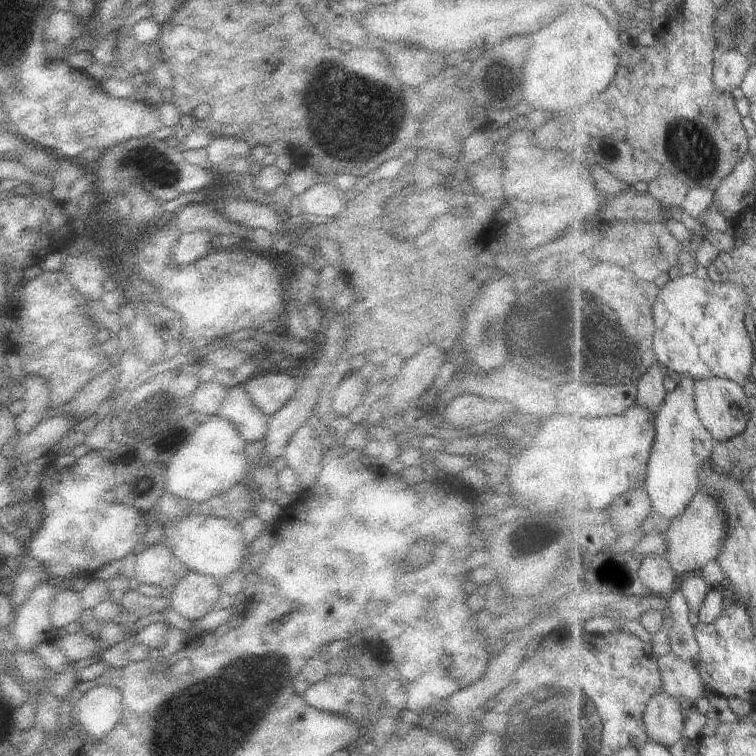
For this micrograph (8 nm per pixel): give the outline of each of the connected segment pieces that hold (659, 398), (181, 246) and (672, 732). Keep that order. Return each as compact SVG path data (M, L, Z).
M657 361L647 373L639 380L638 402L640 406L644 406L650 412L658 412L666 397L668 390L664 386L666 377L668 377L667 370L664 369L664 364Z
M200 230L192 233L179 233L176 248L172 250L172 258L178 266L188 266L208 254L212 250L212 239L216 234L210 234L208 230Z
M666 691L654 695L645 712L649 740L656 740L668 748L674 746L684 738L684 725L688 713L676 696Z

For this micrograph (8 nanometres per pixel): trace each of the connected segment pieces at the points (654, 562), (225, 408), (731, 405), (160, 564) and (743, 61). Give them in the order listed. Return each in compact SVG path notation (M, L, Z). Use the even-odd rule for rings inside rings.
M662 554L646 556L643 561L640 573L646 586L650 588L653 594L667 596L675 591L678 582L682 579L668 562L668 558Z
M242 384L234 385L228 390L226 400L222 402L222 408L217 414L232 420L236 428L240 428L240 434L246 442L258 442L266 438L271 417L262 413L252 402Z
M702 378L696 382L696 406L702 422L714 434L716 443L732 440L743 434L753 417L748 394L739 382L728 378Z
M162 539L154 545L137 551L135 570L131 578L136 583L146 583L172 590L189 569L178 560Z
M735 50L721 51L715 60L715 78L718 90L736 92L742 86L748 71L753 67L755 59Z

